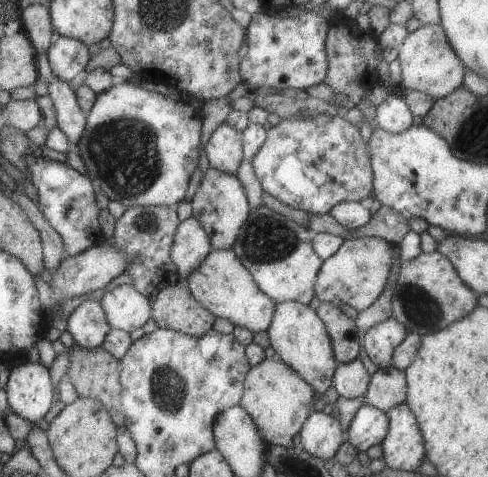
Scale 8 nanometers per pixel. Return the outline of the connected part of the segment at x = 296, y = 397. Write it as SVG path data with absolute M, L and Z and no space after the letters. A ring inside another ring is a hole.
M274 356L250 367L245 376L244 393L240 404L248 411L268 446L280 445L290 448L294 446L292 438L301 431L317 397L310 384L298 376L282 359Z

